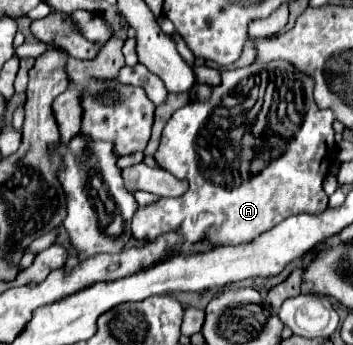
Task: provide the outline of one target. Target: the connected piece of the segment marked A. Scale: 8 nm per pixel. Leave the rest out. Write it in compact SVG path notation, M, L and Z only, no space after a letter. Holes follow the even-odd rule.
M274 60L274 62L268 62L268 64L258 64L258 62L254 62L254 64L246 66L246 68L224 70L224 72L222 72L222 82L220 82L220 86L214 88L210 100L190 102L188 106L184 106L184 108L180 108L180 110L176 110L176 112L172 114L172 118L170 118L168 124L164 126L162 140L160 140L160 148L158 148L158 152L154 154L154 158L158 160L158 164L160 164L164 170L172 172L178 180L186 180L186 182L190 184L190 188L188 188L186 194L182 194L182 196L178 196L178 198L160 198L158 202L140 208L140 212L138 212L138 214L134 216L134 220L132 220L132 236L134 236L136 240L140 240L140 242L150 240L150 238L158 238L158 234L166 234L166 230L178 230L178 226L182 226L182 222L184 222L186 218L196 218L196 216L202 214L202 212L212 214L215 218L215 223L209 227L205 240L194 244L189 242L178 244L173 250L165 253L158 264L162 264L164 261L170 260L178 255L190 256L210 251L219 246L240 246L242 242L250 242L250 238L258 238L258 234L264 234L266 230L274 228L278 222L286 220L290 214L318 214L318 210L326 210L326 206L328 206L328 196L326 196L326 192L322 190L322 182L324 182L324 178L326 178L326 174L328 174L332 162L336 160L336 142L334 142L334 128L332 128L332 124L334 124L334 114L332 114L332 110L322 110L322 108L318 108L318 104L314 102L312 90L314 90L314 80L308 78L306 74L302 74L300 70L296 70L294 66L290 66L290 62L284 62L284 60ZM262 104L266 104L268 130L272 130L272 132L266 132L266 136L270 138L270 142L264 144L262 154L256 154L256 144L254 144L254 148L234 148L234 132L232 132L232 126L234 126L232 122L234 122L234 118L232 118L228 112L238 112L238 110L240 110L240 112L242 112L242 110L262 110Z

